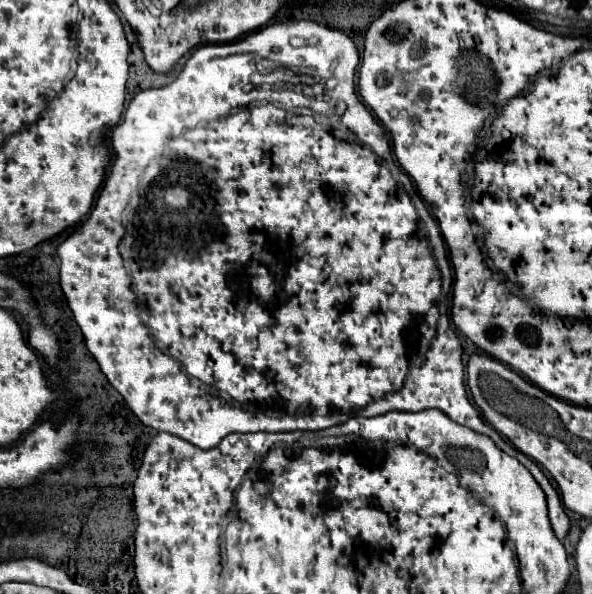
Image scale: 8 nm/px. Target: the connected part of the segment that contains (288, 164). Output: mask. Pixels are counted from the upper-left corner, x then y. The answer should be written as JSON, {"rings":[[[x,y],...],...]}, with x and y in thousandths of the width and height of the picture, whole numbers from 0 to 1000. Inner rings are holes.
{"rings":[[[490,30],[490,32],[485,32],[485,34],[480,34],[480,35],[463,35],[463,37],[461,37],[461,39],[459,39],[459,40],[453,40],[453,44],[446,44],[446,47],[439,47],[439,51],[432,51],[432,54],[422,54],[422,57],[419,57],[419,61],[412,61],[412,64],[409,64],[409,66],[405,66],[405,67],[395,67],[395,71],[383,71],[383,72],[373,72],[373,74],[348,74],[348,77],[340,77],[340,79],[338,79],[338,81],[334,81],[334,82],[333,82],[333,84],[331,84],[331,88],[328,88],[328,91],[324,91],[324,94],[321,94],[321,98],[318,98],[318,104],[314,104],[314,108],[311,108],[311,114],[307,114],[307,121],[304,121],[304,125],[301,125],[301,131],[297,131],[297,135],[294,135],[294,138],[291,138],[291,141],[284,141],[284,145],[274,145],[274,148],[260,148],[260,152],[240,152],[240,155],[233,155],[233,158],[230,158],[230,162],[226,162],[226,165],[223,165],[223,168],[220,168],[220,175],[216,175],[216,182],[213,182],[213,189],[209,189],[209,192],[206,192],[206,202],[203,202],[203,205],[199,205],[199,212],[193,212],[193,215],[189,215],[189,226],[186,226],[186,242],[189,242],[189,253],[193,253],[193,258],[194,258],[194,261],[196,261],[196,268],[194,268],[194,271],[193,271],[193,276],[189,276],[189,283],[186,283],[186,293],[182,293],[182,296],[179,296],[179,303],[176,303],[176,313],[172,313],[172,323],[169,323],[169,330],[166,330],[166,337],[162,337],[162,347],[159,347],[159,354],[155,354],[155,357],[152,357],[152,364],[149,364],[149,367],[145,367],[145,370],[142,370],[142,374],[139,374],[139,377],[135,377],[135,380],[132,380],[132,384],[125,384],[125,391],[122,391],[122,394],[118,394],[118,397],[111,397],[111,401],[108,401],[108,407],[105,407],[105,411],[101,411],[101,414],[98,414],[98,431],[101,431],[101,441],[105,441],[105,444],[101,444],[101,481],[105,481],[105,492],[108,492],[108,498],[111,498],[111,505],[115,505],[115,515],[118,515],[118,522],[122,522],[122,525],[125,525],[125,535],[128,535],[128,542],[132,542],[132,549],[135,549],[135,556],[139,556],[139,562],[142,562],[142,572],[145,572],[145,582],[149,582],[149,589],[152,589],[152,593],[155,593],[155,599],[159,599],[159,603],[162,603],[162,609],[166,609],[166,613],[169,613],[169,623],[172,623],[172,626],[176,626],[176,630],[179,630],[179,633],[182,633],[182,643],[186,643],[186,646],[189,646],[189,650],[193,650],[193,653],[196,653],[196,657],[199,657],[199,660],[203,660],[203,663],[206,663],[206,670],[209,670],[209,673],[213,673],[213,680],[216,680],[216,687],[220,687],[220,690],[223,690],[223,694],[226,694],[226,697],[230,697],[230,700],[233,700],[233,704],[236,704],[236,710],[240,710],[240,714],[243,714],[243,717],[253,717],[253,721],[260,721],[260,724],[267,724],[267,727],[287,727],[287,731],[297,731],[297,734],[304,734],[304,737],[311,737],[311,741],[318,741],[318,744],[324,744],[324,747],[331,747],[331,751],[334,751],[334,754],[345,754],[345,758],[351,758],[351,754],[361,754],[361,751],[368,751],[368,747],[372,747],[372,741],[375,741],[375,737],[378,737],[378,734],[382,734],[382,731],[392,731],[392,727],[439,727],[439,724],[446,724],[446,727],[486,727],[486,724],[547,724],[547,721],[554,721],[554,717],[566,717],[566,715],[569,715],[569,714],[571,714],[571,710],[573,710],[573,700],[571,700],[571,699],[569,699],[569,697],[564,697],[564,694],[581,694],[581,697],[591,697],[591,694],[598,694],[598,690],[608,690],[608,687],[611,687],[611,690],[608,690],[608,694],[605,694],[605,697],[611,697],[611,700],[639,700],[639,697],[649,697],[649,694],[659,694],[659,690],[676,690],[676,694],[709,694],[709,690],[720,690],[720,687],[740,687],[740,690],[747,690],[747,694],[750,694],[750,697],[753,697],[753,700],[757,700],[757,704],[764,704],[764,707],[767,707],[767,710],[774,710],[774,714],[780,714],[780,717],[794,717],[794,721],[797,721],[797,724],[804,724],[804,727],[814,727],[814,731],[821,731],[821,734],[828,734],[828,737],[831,737],[831,741],[834,741],[834,747],[838,747],[838,751],[841,751],[841,754],[845,754],[845,758],[848,758],[848,761],[855,761],[855,764],[861,764],[861,768],[868,768],[868,771],[872,771],[872,774],[875,774],[875,778],[878,778],[878,781],[885,781],[885,785],[889,785],[889,788],[892,788],[892,791],[895,791],[895,798],[899,798],[899,801],[902,801],[902,805],[905,805],[905,811],[909,811],[909,815],[912,815],[912,818],[916,818],[916,825],[919,825],[919,832],[922,832],[922,845],[926,845],[926,869],[929,869],[929,882],[932,882],[932,892],[936,892],[936,899],[939,899],[939,906],[943,906],[943,909],[953,909],[953,906],[956,906],[956,902],[959,902],[959,896],[963,896],[963,872],[959,872],[959,869],[956,869],[956,862],[953,862],[953,852],[949,852],[949,845],[946,845],[946,835],[943,835],[943,828],[939,828],[939,825],[936,825],[936,818],[932,818],[932,815],[929,815],[929,808],[926,808],[926,805],[922,805],[922,798],[919,798],[919,795],[916,795],[916,791],[912,791],[912,788],[909,788],[909,785],[905,785],[905,781],[902,781],[902,778],[899,778],[899,774],[895,774],[895,771],[892,771],[892,768],[885,768],[885,764],[882,764],[882,761],[875,761],[875,758],[872,758],[872,754],[868,754],[868,751],[865,751],[865,747],[861,747],[861,744],[855,744],[855,741],[851,741],[851,737],[848,737],[848,734],[845,734],[845,731],[841,731],[841,727],[838,727],[838,724],[834,724],[834,721],[831,721],[831,717],[824,717],[824,714],[821,714],[821,710],[818,710],[818,707],[814,707],[814,704],[811,704],[811,697],[807,697],[807,690],[804,690],[804,687],[801,687],[801,684],[797,684],[797,680],[794,680],[794,673],[791,673],[791,667],[787,667],[787,653],[784,653],[784,641],[785,641],[785,626],[784,626],[784,625],[785,625],[785,616],[784,616],[784,613],[780,613],[780,611],[782,611],[782,608],[780,608],[780,596],[782,596],[782,586],[780,586],[780,582],[777,582],[777,572],[774,572],[774,566],[770,566],[770,562],[767,562],[767,559],[764,559],[764,552],[762,552],[762,549],[760,549],[760,535],[757,535],[757,530],[755,530],[755,524],[753,524],[753,525],[752,525],[752,524],[748,524],[748,525],[747,525],[747,524],[745,524],[745,529],[743,529],[743,525],[740,525],[740,508],[743,508],[743,492],[747,492],[747,485],[750,485],[750,488],[753,488],[753,492],[757,492],[757,485],[760,485],[760,478],[764,478],[764,458],[760,458],[760,444],[757,444],[757,431],[753,431],[753,411],[750,411],[750,404],[747,404],[747,394],[743,394],[743,391],[740,391],[740,377],[736,377],[736,374],[733,374],[733,367],[730,367],[730,364],[726,364],[726,360],[723,360],[723,354],[720,354],[720,347],[716,347],[716,337],[713,337],[713,333],[709,333],[709,330],[706,330],[706,323],[703,323],[703,320],[699,320],[699,310],[696,310],[696,303],[693,303],[693,300],[689,300],[689,296],[686,296],[686,290],[682,290],[682,286],[679,286],[679,283],[672,283],[672,276],[669,276],[669,273],[666,273],[666,266],[662,266],[662,256],[659,256],[659,246],[655,246],[655,229],[652,229],[652,222],[649,222],[649,215],[645,215],[645,212],[642,212],[642,209],[635,209],[635,202],[632,202],[632,199],[628,199],[628,192],[625,192],[625,185],[622,185],[622,182],[618,182],[618,178],[615,178],[615,175],[611,175],[611,168],[608,168],[608,165],[605,165],[605,162],[601,162],[601,152],[598,152],[598,114],[601,114],[601,111],[605,111],[605,104],[608,104],[608,98],[605,98],[605,84],[601,84],[601,74],[598,74],[598,71],[595,71],[595,67],[591,67],[591,64],[588,64],[588,61],[584,61],[584,57],[578,57],[578,54],[574,54],[574,51],[561,51],[561,47],[554,47],[554,44],[551,44],[551,42],[547,42],[547,40],[542,40],[542,39],[537,39],[537,37],[530,37],[530,35],[524,35],[524,34],[498,34],[498,32],[493,32],[493,30]],[[426,135],[470,135],[470,162],[476,162],[476,168],[497,168],[497,178],[510,178],[510,182],[524,182],[524,185],[530,185],[530,189],[517,189],[517,192],[497,192],[497,189],[483,189],[483,185],[473,185],[473,182],[466,182],[466,178],[459,178],[459,175],[449,175],[449,178],[439,178],[439,182],[422,182],[422,178],[419,178],[419,175],[422,175],[422,172],[429,172],[429,138],[426,138]],[[571,168],[578,168],[578,172],[584,172],[584,178],[588,178],[588,182],[584,182],[584,189],[581,189],[581,192],[578,192],[578,195],[568,195],[568,192],[564,192],[564,182],[568,182],[568,172],[571,172]],[[284,239],[287,239],[287,249],[284,249],[284,253],[280,253],[280,256],[277,256],[277,259],[274,259],[274,263],[270,263],[270,249],[280,249],[280,246],[284,246]],[[206,434],[209,434],[209,444],[213,444],[213,448],[216,448],[216,451],[220,451],[220,465],[216,465],[216,461],[213,461],[213,455],[209,455],[209,444],[206,444]],[[713,593],[720,593],[720,599],[716,599],[716,609],[713,609],[713,616],[709,616],[709,620],[706,620],[706,623],[703,623],[703,626],[689,626],[689,613],[693,613],[693,603],[706,603],[706,599],[709,599],[709,596],[713,596]],[[318,630],[321,630],[321,633],[328,633],[328,636],[334,636],[334,640],[341,640],[341,643],[348,643],[348,646],[355,646],[355,650],[365,650],[365,653],[368,653],[368,657],[378,657],[378,660],[385,660],[385,663],[389,663],[389,667],[392,667],[392,670],[395,670],[395,673],[402,673],[402,677],[405,677],[405,680],[436,680],[436,677],[463,677],[463,673],[466,673],[466,677],[476,677],[476,684],[480,684],[480,690],[490,690],[490,684],[493,684],[493,687],[497,687],[497,684],[500,684],[500,687],[497,687],[497,694],[507,694],[507,690],[524,690],[524,694],[534,694],[534,697],[557,697],[557,699],[551,699],[551,700],[539,700],[539,699],[532,699],[532,697],[530,697],[530,695],[524,695],[524,697],[512,697],[512,699],[502,699],[502,700],[500,700],[500,699],[492,699],[492,697],[486,697],[486,695],[481,695],[481,694],[480,694],[480,695],[473,695],[473,697],[465,697],[465,699],[453,699],[453,697],[446,697],[446,694],[422,694],[422,690],[416,690],[416,687],[409,687],[409,684],[405,684],[405,680],[402,680],[402,677],[392,677],[392,670],[389,670],[389,667],[382,667],[382,663],[378,663],[378,660],[372,660],[372,663],[368,663],[368,660],[361,660],[361,653],[358,653],[358,657],[355,657],[355,653],[348,653],[348,650],[345,650],[345,646],[338,646],[338,643],[334,643],[334,640],[328,640],[328,636],[321,636],[321,633],[318,633]],[[625,667],[645,667],[645,670],[642,670],[642,673],[632,673],[632,677],[625,677],[625,680],[622,680],[622,684],[618,684],[618,673],[625,673]]]}

